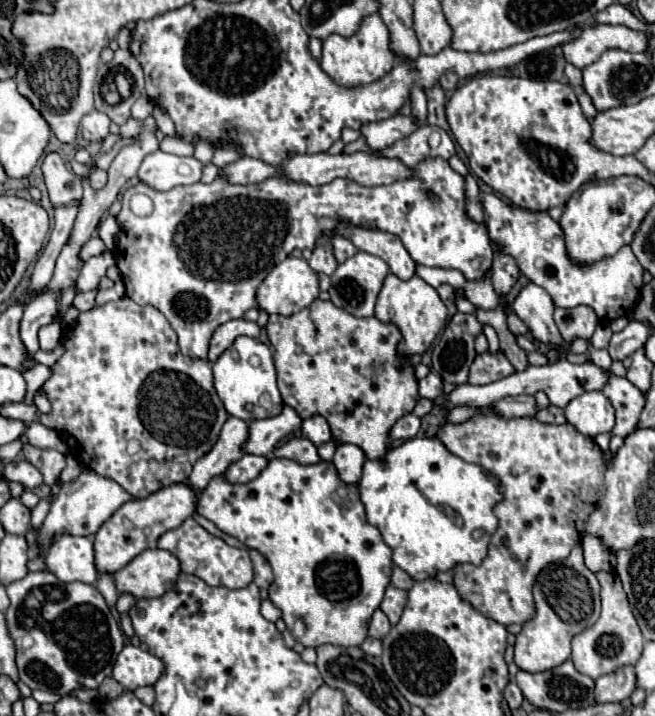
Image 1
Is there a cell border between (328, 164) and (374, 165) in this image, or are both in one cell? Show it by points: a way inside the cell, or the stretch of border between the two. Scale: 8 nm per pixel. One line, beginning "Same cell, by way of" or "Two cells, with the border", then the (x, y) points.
Same cell, by way of (362, 164)

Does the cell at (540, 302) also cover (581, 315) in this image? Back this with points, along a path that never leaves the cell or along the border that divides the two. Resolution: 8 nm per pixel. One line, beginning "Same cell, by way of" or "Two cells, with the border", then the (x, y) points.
Two cells, with the border (556, 307), (556, 309), (554, 310), (554, 320), (557, 324), (557, 329), (559, 329), (561, 337), (563, 337), (563, 339), (566, 342), (568, 342)

